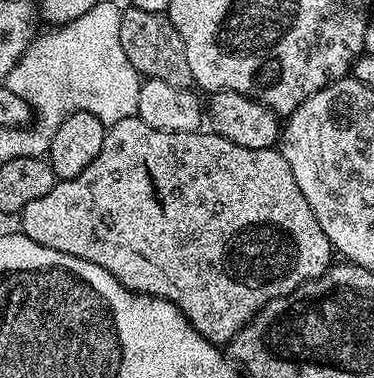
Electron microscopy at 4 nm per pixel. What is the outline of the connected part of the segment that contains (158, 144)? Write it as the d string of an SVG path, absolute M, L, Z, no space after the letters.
M137 117L118 120L113 126L107 127L98 156L94 156L94 160L90 160L90 164L86 164L78 176L59 179L56 186L46 192L46 196L26 204L26 208L18 215L18 221L19 233L34 240L34 244L42 244L42 248L54 248L54 252L66 252L66 256L90 260L90 264L106 268L110 276L114 276L135 294L149 294L174 303L203 338L217 344L231 343L233 336L267 302L278 296L286 296L302 284L322 276L334 262L330 240L326 232L322 232L318 216L314 216L310 204L306 204L306 196L302 196L302 188L298 188L298 180L294 180L294 172L290 172L290 164L286 164L279 149L242 148L211 132L162 132L158 128L150 128L150 124Z

